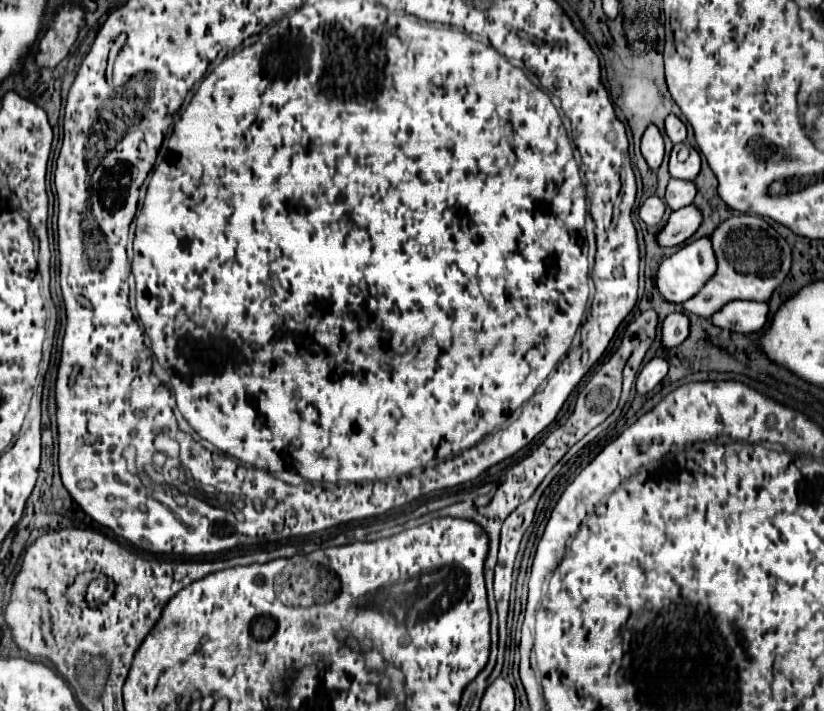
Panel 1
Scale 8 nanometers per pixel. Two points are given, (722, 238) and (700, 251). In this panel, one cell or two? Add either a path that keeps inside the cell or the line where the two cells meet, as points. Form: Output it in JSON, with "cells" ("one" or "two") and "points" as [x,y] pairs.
{"cells":"two","points":[[682,306],[686,300],[696,296],[716,274],[717,258],[709,237]]}

